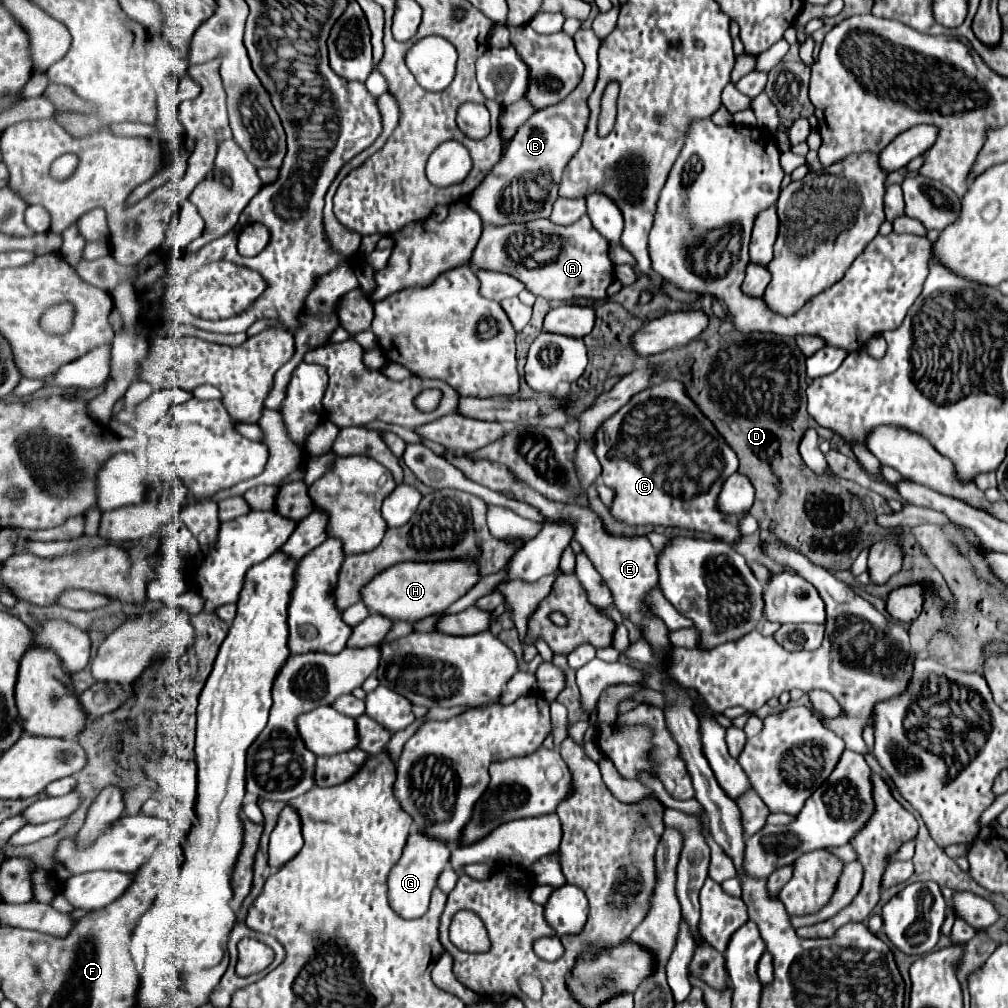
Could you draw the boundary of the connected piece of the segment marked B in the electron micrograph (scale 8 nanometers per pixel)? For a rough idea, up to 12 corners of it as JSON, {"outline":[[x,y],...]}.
{"outline":[[599,39],[577,89],[533,113],[471,193],[483,225],[549,217],[589,123]]}

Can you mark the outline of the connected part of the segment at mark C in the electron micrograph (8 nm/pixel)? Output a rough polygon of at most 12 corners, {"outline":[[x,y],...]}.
{"outline":[[681,383],[633,395],[595,455],[629,525],[731,545],[739,467]]}

